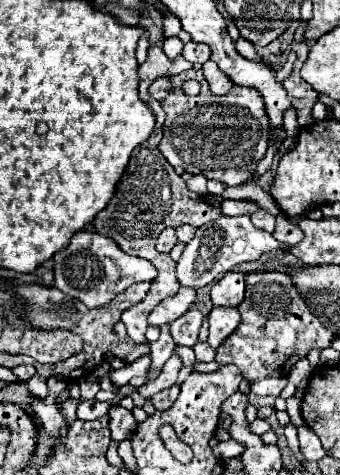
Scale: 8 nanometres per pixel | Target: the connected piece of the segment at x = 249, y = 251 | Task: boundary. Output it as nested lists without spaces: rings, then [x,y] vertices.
[[[250,215],[240,217],[218,217],[208,225],[196,229],[196,235],[190,243],[186,243],[180,261],[176,263],[176,279],[180,287],[202,289],[214,281],[218,281],[224,273],[232,271],[240,263],[258,261],[264,253],[280,247],[280,243],[266,231],[256,229],[250,221]]]

